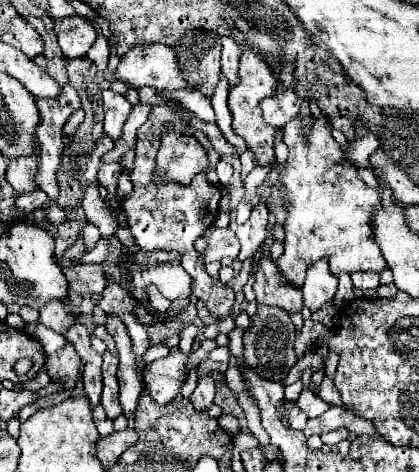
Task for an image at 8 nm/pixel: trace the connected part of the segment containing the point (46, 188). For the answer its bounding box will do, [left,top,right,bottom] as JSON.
[35,85,81,201]

